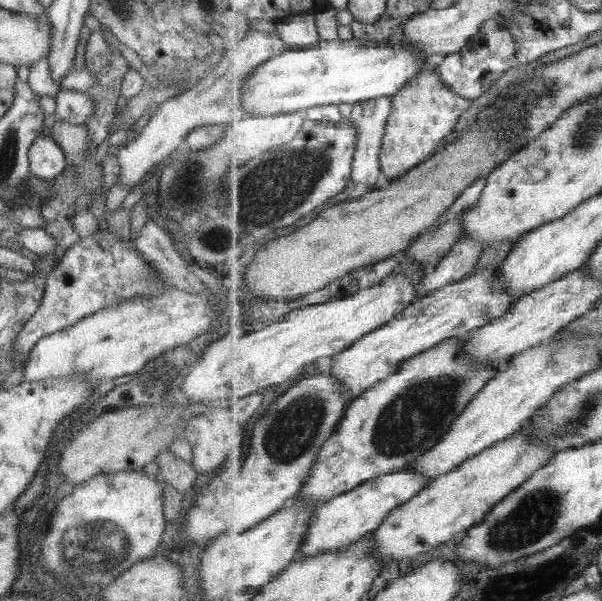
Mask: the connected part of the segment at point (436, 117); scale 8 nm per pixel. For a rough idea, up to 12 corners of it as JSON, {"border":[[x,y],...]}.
{"border":[[425,63],[392,96],[383,182],[435,154],[471,99]]}

